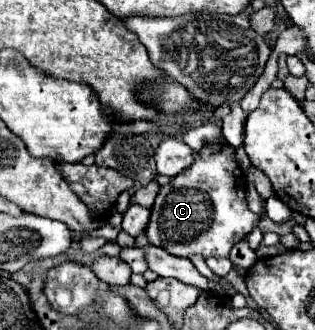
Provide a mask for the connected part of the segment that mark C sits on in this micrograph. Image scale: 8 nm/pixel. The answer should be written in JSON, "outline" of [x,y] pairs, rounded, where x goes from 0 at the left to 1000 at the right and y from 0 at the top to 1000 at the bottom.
{"outline":[[[717,427],[698,439],[654,439],[641,458],[616,470],[610,506],[578,518],[571,530],[552,536],[546,555],[508,567],[502,597],[483,627],[476,676],[463,688],[463,718],[483,742],[508,742],[540,773],[565,773],[584,785],[603,785],[610,773],[641,773],[654,779],[724,779],[730,755],[768,730],[819,670],[819,652],[806,652],[775,603],[775,567],[781,567],[781,536],[768,512],[743,488],[743,445],[730,445]]]}

